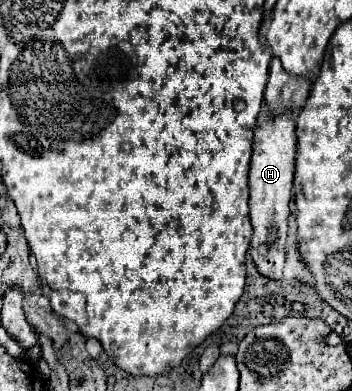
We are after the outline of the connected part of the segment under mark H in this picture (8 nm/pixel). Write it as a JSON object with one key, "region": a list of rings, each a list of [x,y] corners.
{"region":[[[284,111],[282,115],[274,115],[274,119],[264,121],[254,127],[254,143],[252,143],[252,159],[248,173],[250,187],[250,221],[252,221],[252,249],[250,255],[258,267],[258,271],[270,279],[280,279],[284,261],[286,261],[286,235],[288,235],[288,217],[290,217],[290,201],[292,201],[292,177],[294,177],[294,153],[296,153],[296,135],[294,135],[294,111]]]}

